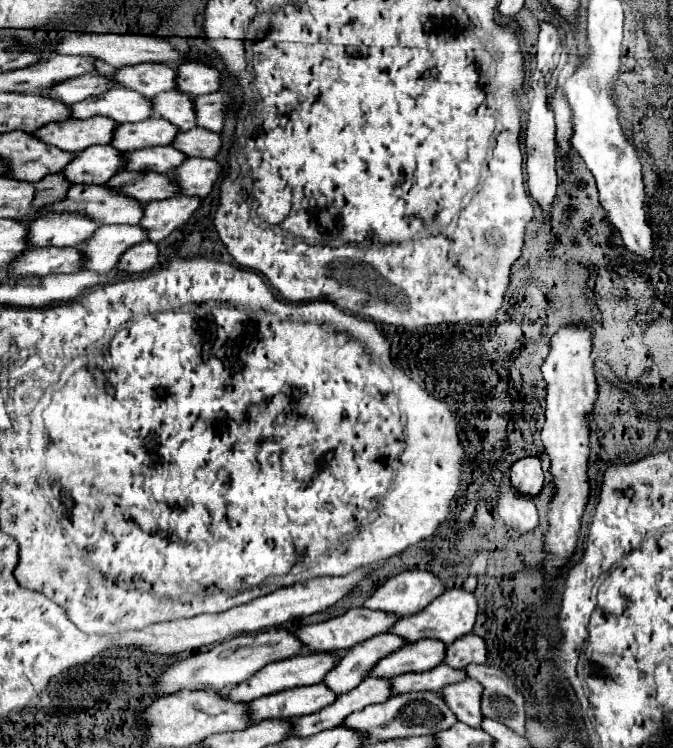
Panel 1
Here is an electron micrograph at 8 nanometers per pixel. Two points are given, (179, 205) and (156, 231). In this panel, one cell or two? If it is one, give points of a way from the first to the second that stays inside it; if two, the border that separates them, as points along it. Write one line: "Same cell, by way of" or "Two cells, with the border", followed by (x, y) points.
Same cell, by way of (170, 226), (157, 233)

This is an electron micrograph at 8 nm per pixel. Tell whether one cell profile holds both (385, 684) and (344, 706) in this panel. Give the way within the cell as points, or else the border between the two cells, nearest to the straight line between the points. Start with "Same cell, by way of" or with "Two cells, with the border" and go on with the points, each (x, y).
Same cell, by way of (364, 698)

